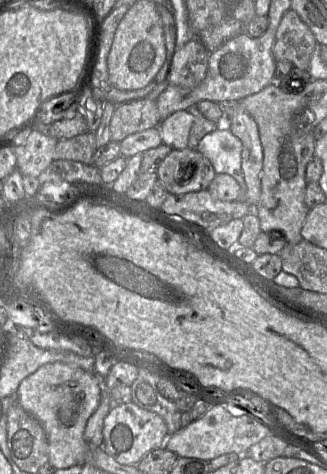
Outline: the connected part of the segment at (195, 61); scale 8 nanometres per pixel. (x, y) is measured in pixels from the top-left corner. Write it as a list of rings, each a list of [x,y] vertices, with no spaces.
[[[193,38],[184,46],[176,49],[169,75],[169,85],[192,89],[206,77],[210,52],[198,38]]]

